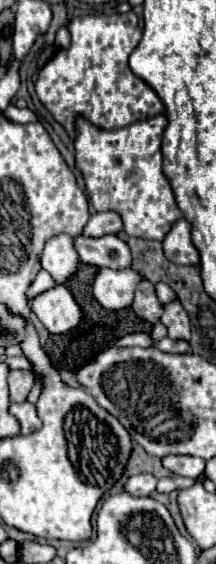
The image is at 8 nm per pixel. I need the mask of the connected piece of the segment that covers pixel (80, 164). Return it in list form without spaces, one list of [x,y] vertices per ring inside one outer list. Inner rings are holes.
[[[165,115],[111,131],[99,129],[83,117],[75,119],[75,167],[83,175],[85,191],[95,211],[115,211],[123,219],[123,231],[141,239],[163,241],[171,225],[181,219],[171,185],[161,169],[161,137],[165,125]]]

